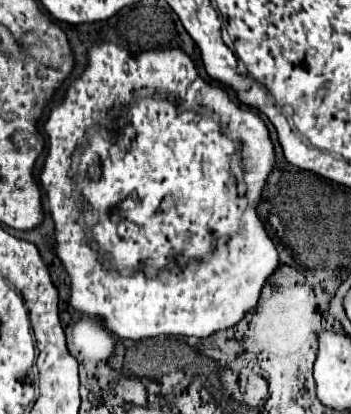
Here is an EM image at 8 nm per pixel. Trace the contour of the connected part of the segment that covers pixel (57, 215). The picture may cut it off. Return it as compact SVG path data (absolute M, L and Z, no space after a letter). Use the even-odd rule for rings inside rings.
M101 41L89 47L87 65L83 73L69 83L63 101L59 101L57 105L53 103L49 119L45 121L43 129L47 133L49 153L45 157L39 179L47 193L47 209L55 223L57 257L61 259L71 279L69 301L67 301L69 307L73 307L79 315L99 319L101 325L113 335L117 335L119 339L131 339L131 341L151 339L159 335L183 335L183 337L205 339L217 331L237 325L247 313L257 311L263 285L279 269L279 251L273 239L267 235L265 223L257 215L257 203L261 203L261 191L267 183L269 171L273 171L275 167L275 149L273 149L273 141L269 137L267 125L257 113L253 113L251 107L245 109L243 105L233 101L221 85L207 83L203 77L199 77L191 57L181 49L151 49L141 53L129 53L125 47L119 47L109 41ZM243 157L249 157L249 167L257 175L245 175ZM79 215L83 217L85 227L77 223ZM147 263L159 263L161 275L157 275L155 279L147 279L143 275L143 269L147 267Z

